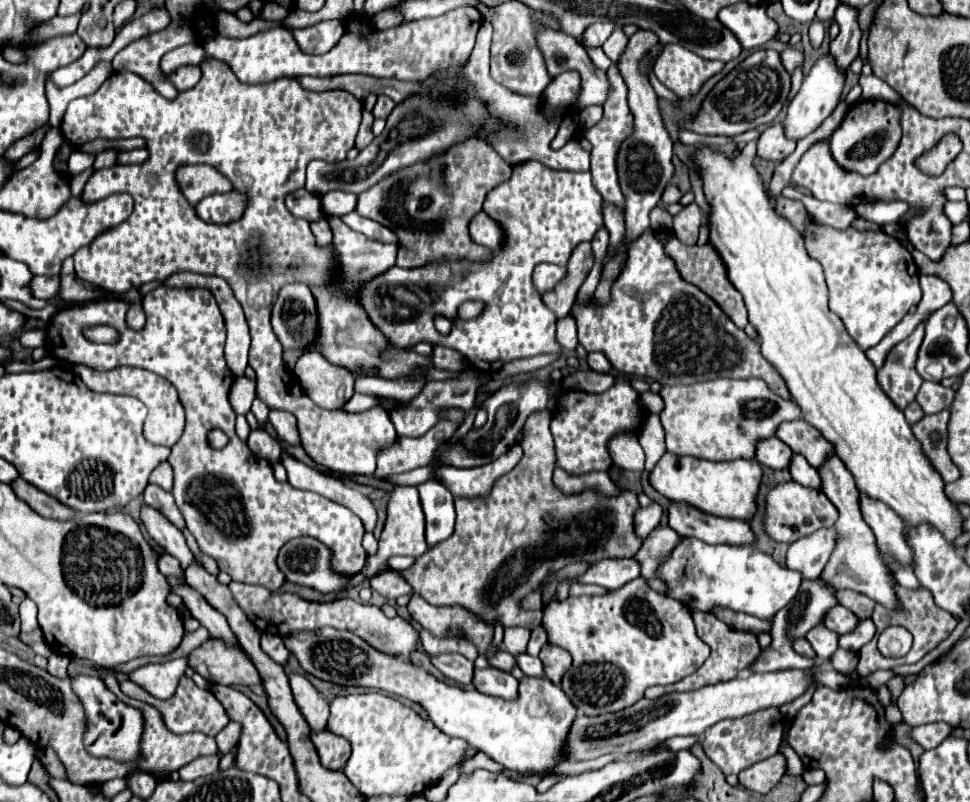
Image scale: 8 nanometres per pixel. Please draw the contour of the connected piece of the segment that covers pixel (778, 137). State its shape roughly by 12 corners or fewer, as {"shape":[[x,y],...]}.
{"shape":[[780,122],[766,128],[756,142],[756,154],[782,162],[796,142],[786,140]]}

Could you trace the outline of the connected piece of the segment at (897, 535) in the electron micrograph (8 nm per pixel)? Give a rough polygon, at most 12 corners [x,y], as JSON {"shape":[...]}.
{"shape":[[860,494],[860,510],[878,548],[912,566],[904,522],[880,500]]}

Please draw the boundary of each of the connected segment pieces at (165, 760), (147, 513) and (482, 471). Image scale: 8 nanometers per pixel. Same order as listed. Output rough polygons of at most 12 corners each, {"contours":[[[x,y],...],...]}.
{"contours":[[[114,674],[110,692],[144,712],[140,768],[170,772],[218,752],[204,734],[168,732],[156,708],[122,694]],[[142,506],[150,538],[170,556],[182,570],[194,562],[182,532],[158,510]],[[520,445],[478,468],[440,468],[454,496],[484,496],[520,462]]]}

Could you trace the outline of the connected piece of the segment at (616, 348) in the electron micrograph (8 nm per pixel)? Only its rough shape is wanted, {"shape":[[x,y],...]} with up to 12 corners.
{"shape":[[652,230],[578,340],[660,384],[760,378],[758,340],[684,282]]}

